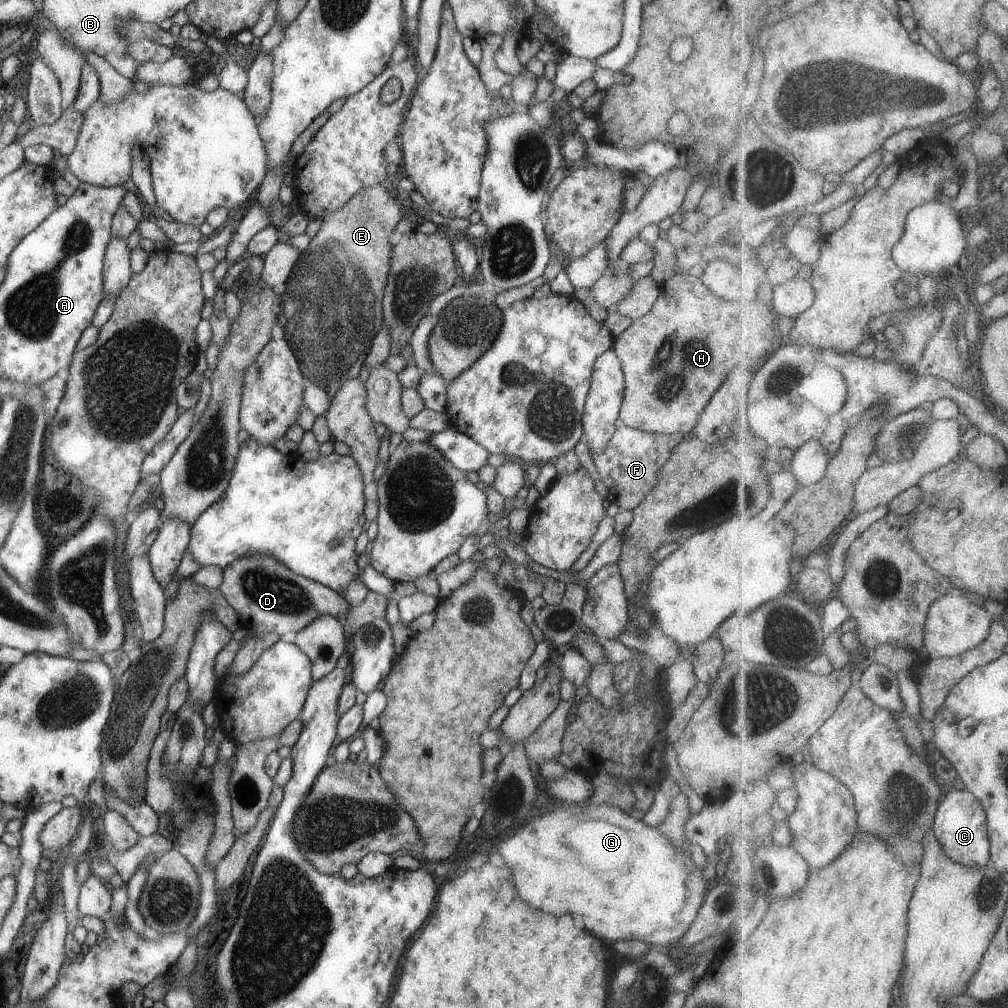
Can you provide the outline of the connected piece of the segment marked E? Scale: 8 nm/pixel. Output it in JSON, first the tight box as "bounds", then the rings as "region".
{"bounds":[270,185,403,400],"region":[[[382,185],[363,188],[344,208],[322,221],[319,232],[311,238],[309,245],[293,264],[288,280],[270,289],[275,297],[279,297],[280,325],[306,382],[322,388],[331,400],[344,384],[358,378],[371,340],[383,327],[382,301],[393,256],[393,245],[388,238],[403,218],[401,204],[402,201],[392,197]]]}

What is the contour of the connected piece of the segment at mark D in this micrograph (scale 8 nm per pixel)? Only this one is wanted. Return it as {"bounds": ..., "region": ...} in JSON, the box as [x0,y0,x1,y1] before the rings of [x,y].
{"bounds":[218,553,351,643],"region":[[[257,553],[235,560],[227,566],[218,589],[238,612],[246,629],[254,634],[276,633],[280,640],[287,643],[294,642],[295,636],[319,616],[330,615],[338,619],[346,615],[351,607],[339,592],[298,576],[275,559]]]}

